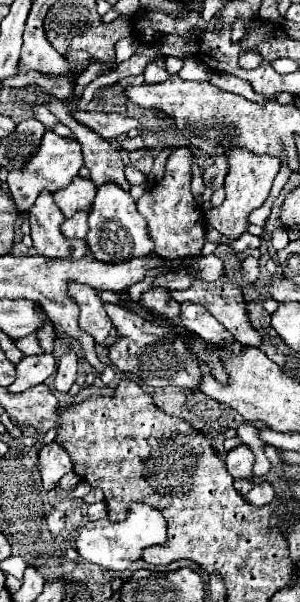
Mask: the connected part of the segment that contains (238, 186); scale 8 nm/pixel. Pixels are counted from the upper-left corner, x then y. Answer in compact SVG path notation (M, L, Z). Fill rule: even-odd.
M228 147L224 151L224 157L228 161L228 175L224 181L226 199L218 209L206 211L206 221L214 229L224 233L230 241L234 241L236 237L240 237L246 231L250 211L258 209L270 195L272 181L280 169L280 159L274 155L256 155L252 151L246 151L244 147Z

